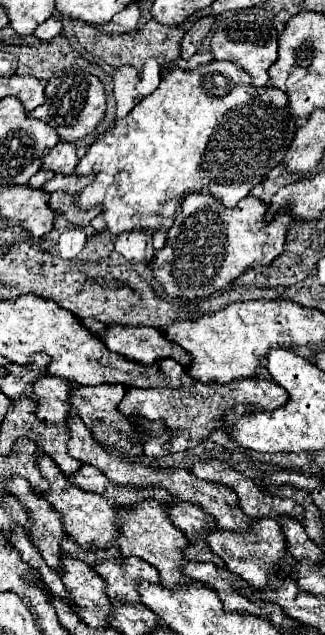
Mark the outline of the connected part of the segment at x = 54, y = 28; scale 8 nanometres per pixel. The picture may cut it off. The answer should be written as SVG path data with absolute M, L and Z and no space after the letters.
M51 16L49 20L45 20L37 30L35 30L35 36L39 40L53 40L55 36L59 36L63 30L63 22L59 16Z

